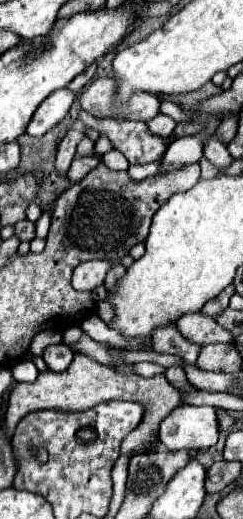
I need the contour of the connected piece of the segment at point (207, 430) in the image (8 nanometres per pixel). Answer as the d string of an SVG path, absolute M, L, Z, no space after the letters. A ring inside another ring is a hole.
M181 404L163 422L159 440L167 450L207 450L217 442L217 414L213 406Z

